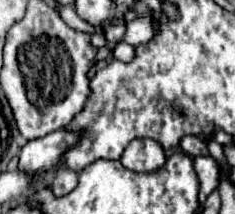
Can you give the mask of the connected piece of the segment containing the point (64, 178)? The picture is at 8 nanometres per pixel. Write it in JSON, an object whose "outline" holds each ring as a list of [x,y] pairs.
{"outline":[[[61,167],[55,171],[53,179],[51,179],[51,187],[55,195],[65,195],[69,193],[73,187],[77,187],[77,173],[71,171],[69,167]]]}

